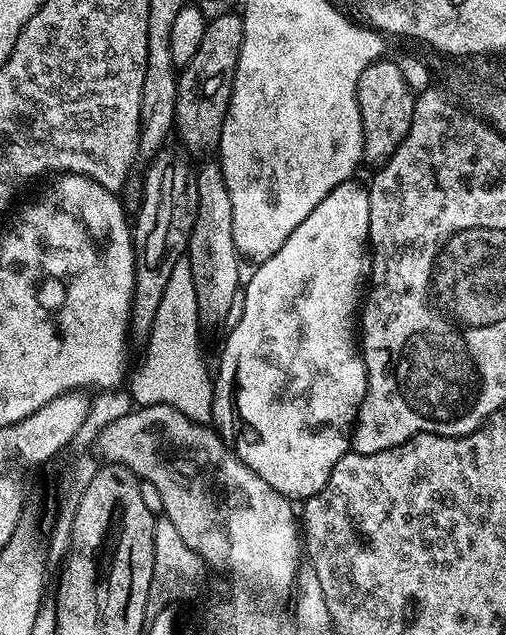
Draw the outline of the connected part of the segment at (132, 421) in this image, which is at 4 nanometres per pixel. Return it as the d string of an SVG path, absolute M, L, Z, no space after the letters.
M164 405L146 406L144 408L133 408L132 412L124 415L122 418L115 420L106 426L100 433L100 436L94 442L95 448L100 448L100 453L104 456L105 462L114 465L124 465L136 474L141 481L149 481L154 483L154 487L158 487L158 495L162 495L162 507L164 508L163 516L170 523L174 523L174 528L178 530L178 535L182 535L182 540L186 543L186 547L190 547L190 551L194 551L202 560L209 570L217 569L225 578L230 579L232 574L236 572L238 577L237 582L258 582L266 583L267 585L276 585L288 591L293 588L296 580L297 572L292 569L292 565L297 568L301 565L301 560L296 554L296 545L298 549L298 513L292 510L293 502L282 496L278 491L274 491L274 487L270 487L266 483L266 479L258 479L258 475L254 475L254 471L250 471L250 467L246 467L241 461L236 458L236 454L232 452L229 446L225 445L221 440L219 433L215 428L209 427L207 424L192 422L182 415L180 411L174 407Z

